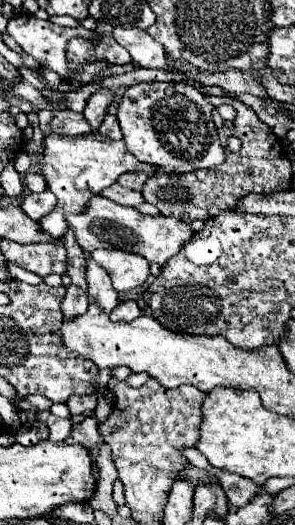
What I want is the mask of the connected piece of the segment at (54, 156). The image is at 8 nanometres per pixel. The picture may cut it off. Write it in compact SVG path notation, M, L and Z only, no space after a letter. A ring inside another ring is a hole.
M81 135L81 137L45 137L45 151L43 157L39 159L41 171L45 175L47 187L55 193L57 197L57 207L53 213L45 215L41 219L41 229L49 233L53 239L61 239L67 231L69 225L65 225L65 217L69 213L81 213L85 205L89 205L91 197L99 195L105 187L111 187L117 183L117 179L123 173L135 173L135 171L145 171L149 175L157 173L155 165L141 163L137 161L127 149L123 141L111 141L111 139L101 139L101 137L91 137L91 135Z

